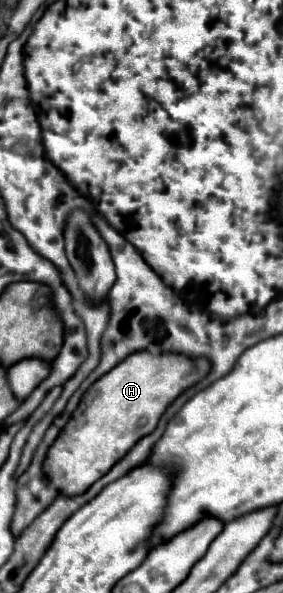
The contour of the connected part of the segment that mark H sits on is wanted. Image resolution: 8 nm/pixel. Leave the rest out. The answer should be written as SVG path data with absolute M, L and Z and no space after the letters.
M140 350L130 354L122 364L96 380L86 396L82 396L70 424L48 452L44 470L48 480L54 480L66 496L82 494L102 474L106 474L134 444L154 432L166 408L190 386L200 382L212 364L208 358L190 358L176 352Z

